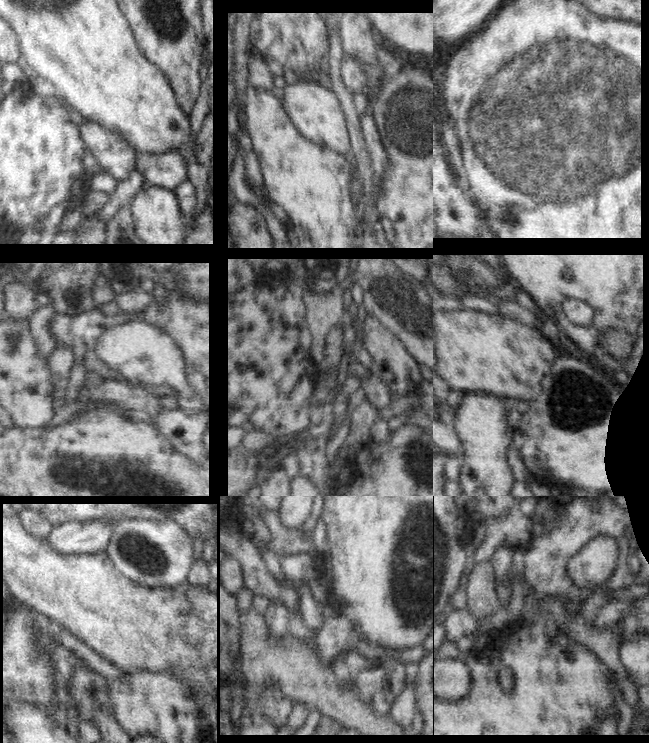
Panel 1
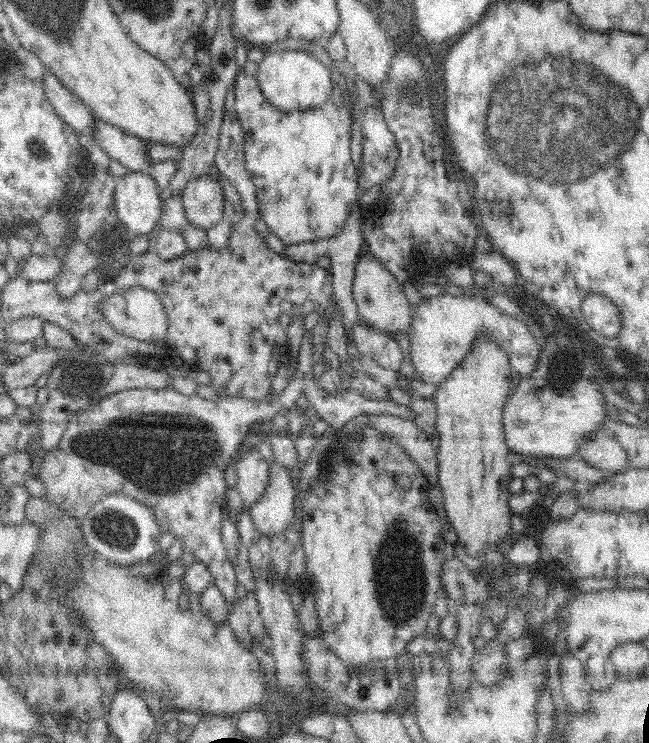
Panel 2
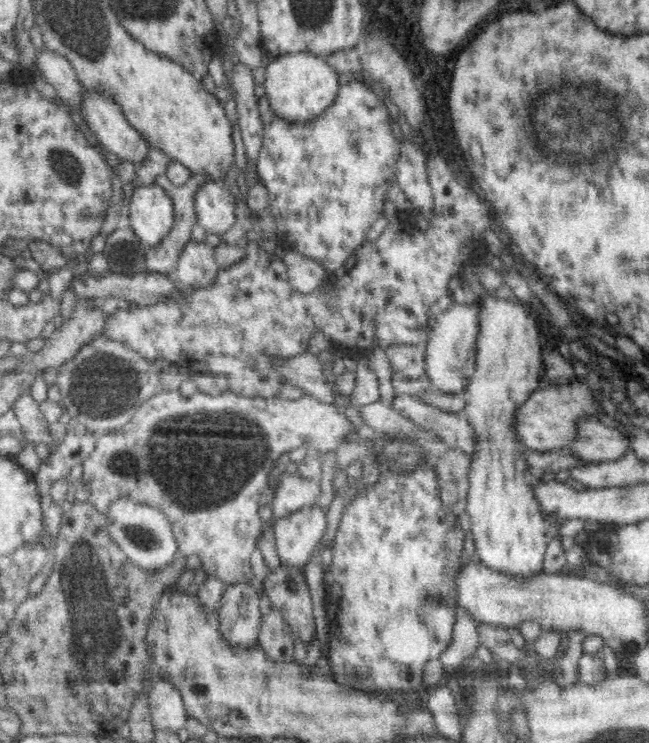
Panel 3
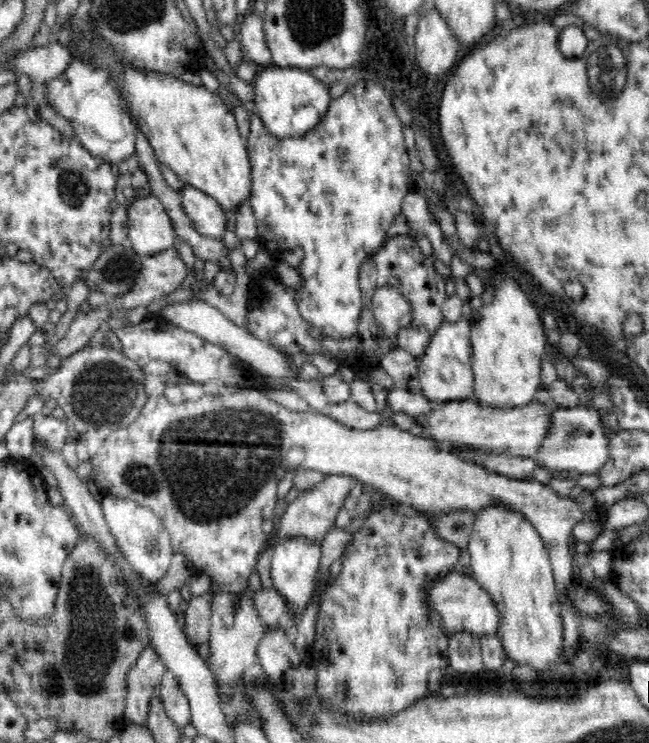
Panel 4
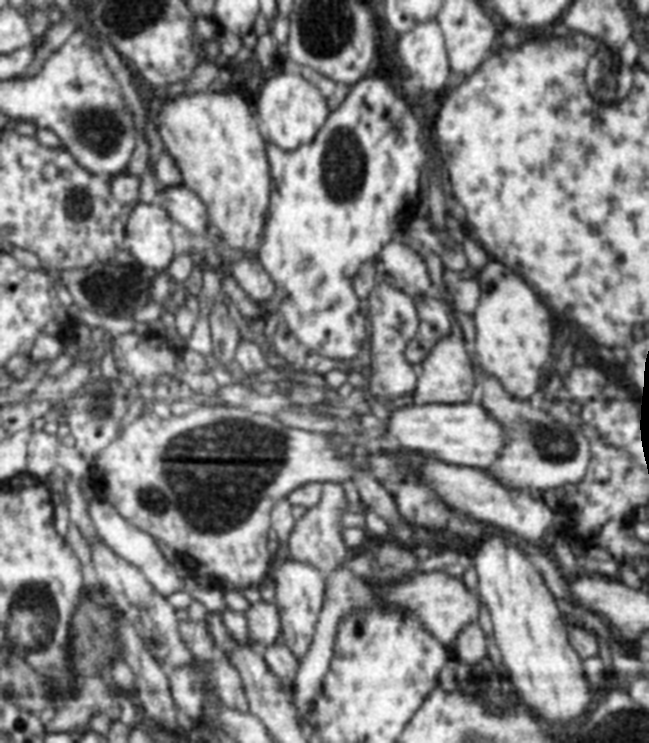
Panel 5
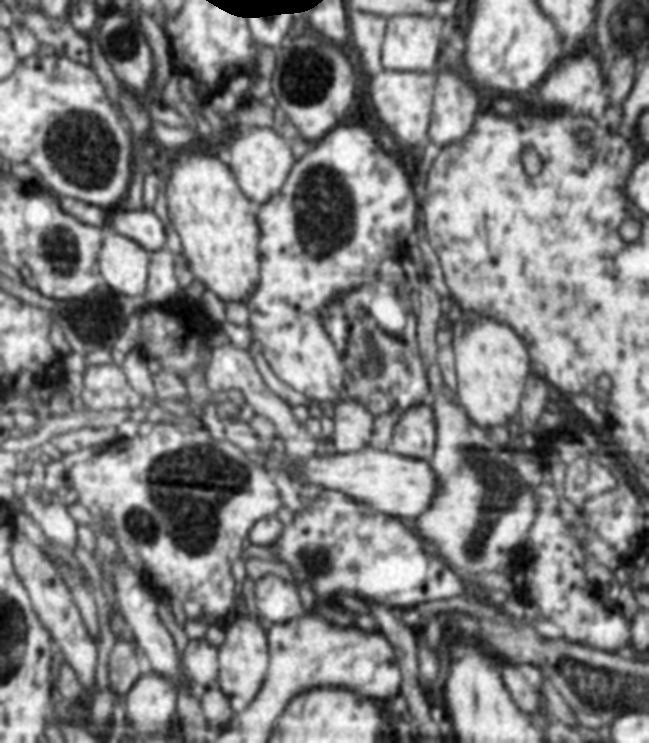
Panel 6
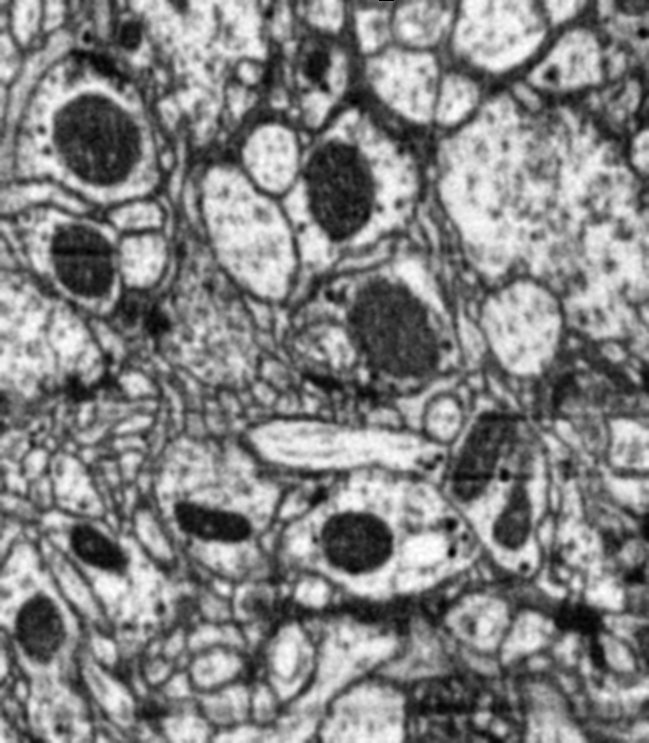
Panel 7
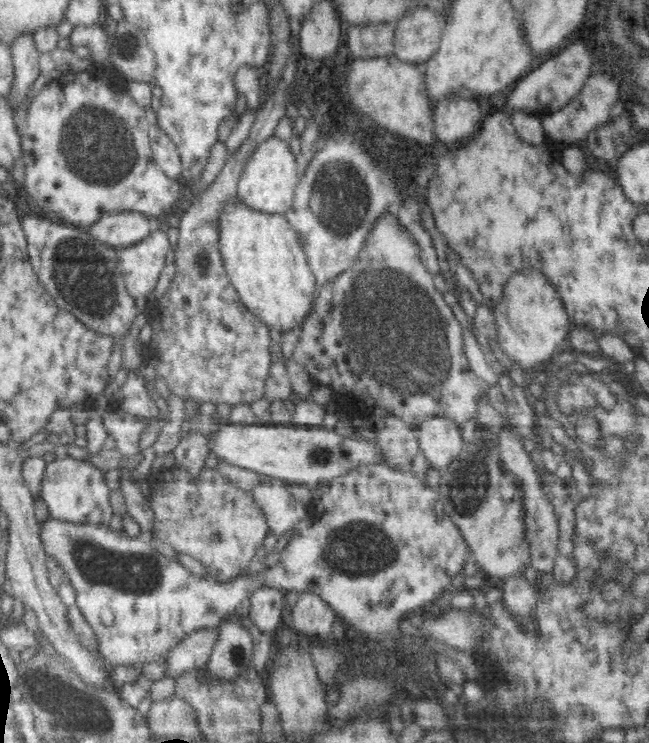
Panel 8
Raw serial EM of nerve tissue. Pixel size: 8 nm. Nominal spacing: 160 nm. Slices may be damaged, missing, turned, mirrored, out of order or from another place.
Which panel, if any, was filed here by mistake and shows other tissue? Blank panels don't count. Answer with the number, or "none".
none

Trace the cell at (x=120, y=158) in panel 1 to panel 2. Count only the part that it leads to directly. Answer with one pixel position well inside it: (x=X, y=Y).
(x=77, y=115)

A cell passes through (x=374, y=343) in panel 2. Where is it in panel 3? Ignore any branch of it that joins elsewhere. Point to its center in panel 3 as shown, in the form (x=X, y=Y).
(x=411, y=361)

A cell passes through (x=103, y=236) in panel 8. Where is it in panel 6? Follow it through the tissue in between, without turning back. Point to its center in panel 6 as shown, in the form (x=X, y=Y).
(x=145, y=227)

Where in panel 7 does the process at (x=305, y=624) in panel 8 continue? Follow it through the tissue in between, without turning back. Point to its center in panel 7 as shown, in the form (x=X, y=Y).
(x=313, y=594)

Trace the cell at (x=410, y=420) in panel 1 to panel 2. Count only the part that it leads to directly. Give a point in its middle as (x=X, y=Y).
(x=337, y=411)

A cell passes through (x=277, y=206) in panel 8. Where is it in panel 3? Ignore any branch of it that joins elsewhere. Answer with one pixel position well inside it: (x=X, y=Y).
(x=301, y=87)

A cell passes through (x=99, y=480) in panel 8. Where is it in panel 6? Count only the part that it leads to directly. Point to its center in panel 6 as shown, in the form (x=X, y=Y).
(x=58, y=521)

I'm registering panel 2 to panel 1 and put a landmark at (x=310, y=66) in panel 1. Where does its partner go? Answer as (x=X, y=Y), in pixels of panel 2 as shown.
(x=302, y=27)

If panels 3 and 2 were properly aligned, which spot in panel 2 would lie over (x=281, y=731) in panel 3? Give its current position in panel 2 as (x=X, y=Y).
(x=251, y=735)

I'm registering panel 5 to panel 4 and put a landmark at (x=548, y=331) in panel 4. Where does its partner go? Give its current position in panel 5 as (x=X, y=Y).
(x=549, y=331)

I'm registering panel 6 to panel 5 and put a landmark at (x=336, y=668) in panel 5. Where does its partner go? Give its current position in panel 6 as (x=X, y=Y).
(x=282, y=704)

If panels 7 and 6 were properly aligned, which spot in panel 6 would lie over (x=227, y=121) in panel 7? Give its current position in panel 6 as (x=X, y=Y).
(x=215, y=145)

